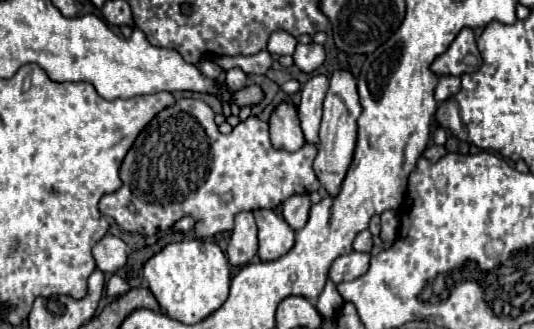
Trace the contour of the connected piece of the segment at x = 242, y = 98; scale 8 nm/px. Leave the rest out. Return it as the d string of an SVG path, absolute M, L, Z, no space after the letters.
M247 84L241 92L237 92L235 94L235 102L239 104L239 106L243 106L243 104L257 104L259 100L263 98L263 92L261 92L261 88L257 86L257 84Z

